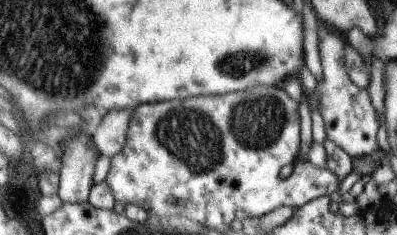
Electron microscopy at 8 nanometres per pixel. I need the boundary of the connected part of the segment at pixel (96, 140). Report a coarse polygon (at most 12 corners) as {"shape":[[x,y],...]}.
{"shape":[[134,110],[108,112],[93,143],[112,161],[124,150]]}

